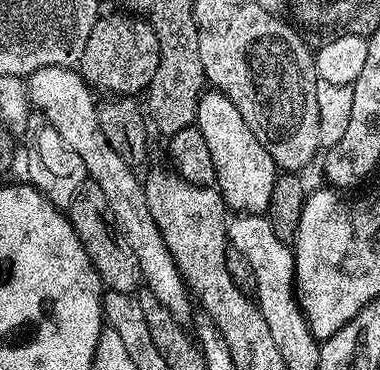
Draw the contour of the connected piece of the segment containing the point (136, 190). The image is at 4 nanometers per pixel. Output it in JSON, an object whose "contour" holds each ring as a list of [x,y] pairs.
{"contour":[[[72,67],[38,69],[33,75],[27,76],[26,86],[29,104],[44,116],[47,123],[58,129],[62,141],[66,141],[66,145],[70,145],[70,149],[74,149],[74,153],[82,157],[82,165],[86,165],[88,178],[102,188],[106,205],[110,205],[110,213],[114,213],[116,228],[122,233],[126,245],[130,245],[130,249],[134,249],[134,254],[138,256],[143,286],[153,292],[154,297],[158,297],[158,301],[166,305],[166,309],[170,309],[175,319],[191,320],[194,305],[190,300],[186,281],[176,266],[166,241],[160,236],[158,225],[150,217],[141,176],[132,172],[135,171],[133,164],[122,161],[122,157],[114,153],[110,141],[106,141],[106,133],[102,133],[98,102],[95,99],[97,96],[93,88],[88,86],[79,70]]]}

